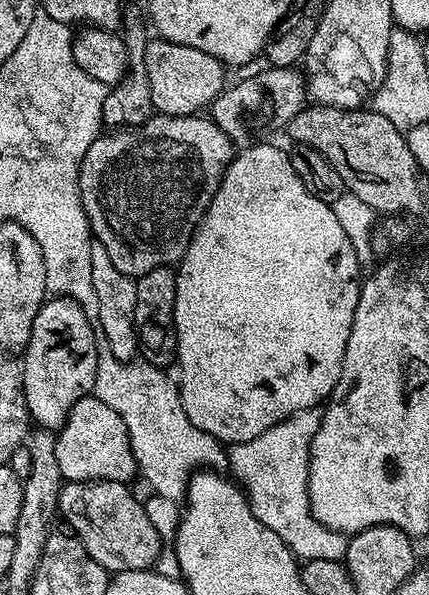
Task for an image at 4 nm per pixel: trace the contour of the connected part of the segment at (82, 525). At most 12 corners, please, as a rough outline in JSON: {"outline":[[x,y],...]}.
{"outline":[[65,482],[64,525],[110,572],[148,570],[161,534],[123,482]]}

